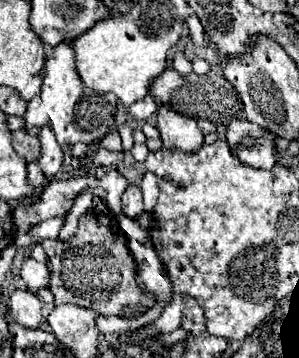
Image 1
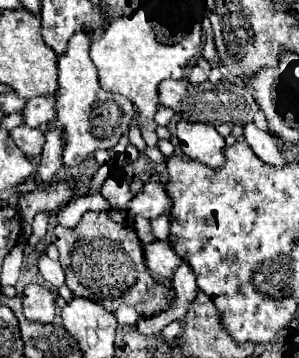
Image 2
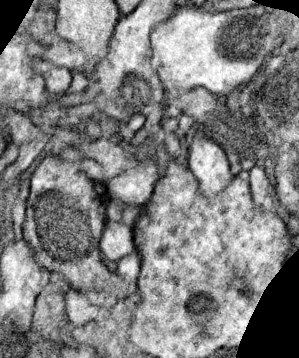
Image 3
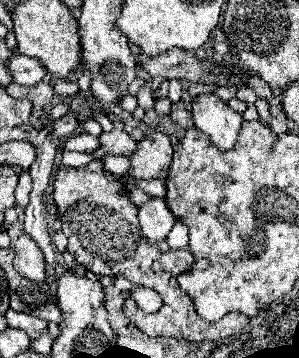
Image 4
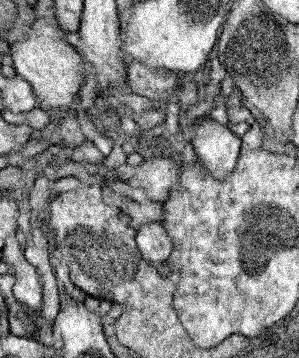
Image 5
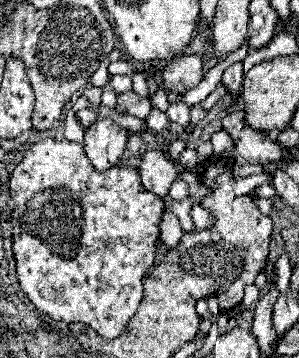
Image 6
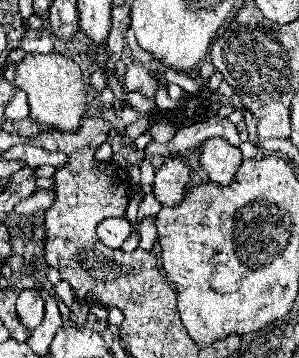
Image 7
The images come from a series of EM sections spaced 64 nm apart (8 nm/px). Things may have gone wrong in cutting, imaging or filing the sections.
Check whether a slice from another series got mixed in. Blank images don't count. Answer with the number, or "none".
none

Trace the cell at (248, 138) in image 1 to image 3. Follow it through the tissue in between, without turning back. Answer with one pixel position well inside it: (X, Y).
(259, 182)

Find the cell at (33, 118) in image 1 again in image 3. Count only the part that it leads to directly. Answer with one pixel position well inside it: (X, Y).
(64, 54)

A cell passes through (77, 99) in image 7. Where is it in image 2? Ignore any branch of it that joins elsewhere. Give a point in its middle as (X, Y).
(19, 57)

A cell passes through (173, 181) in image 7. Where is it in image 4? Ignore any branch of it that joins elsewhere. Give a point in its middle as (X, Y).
(152, 159)

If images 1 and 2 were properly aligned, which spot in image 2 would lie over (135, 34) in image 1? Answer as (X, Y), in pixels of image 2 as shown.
(149, 41)

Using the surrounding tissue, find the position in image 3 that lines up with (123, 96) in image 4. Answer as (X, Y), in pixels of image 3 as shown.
(134, 112)

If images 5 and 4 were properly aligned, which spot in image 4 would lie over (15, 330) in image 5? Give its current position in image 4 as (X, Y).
(14, 303)

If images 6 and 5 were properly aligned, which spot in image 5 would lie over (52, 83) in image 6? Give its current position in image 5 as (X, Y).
(276, 97)

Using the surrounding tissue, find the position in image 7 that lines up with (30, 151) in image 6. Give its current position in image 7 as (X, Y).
(292, 167)

